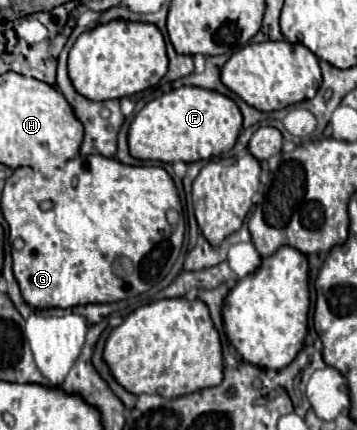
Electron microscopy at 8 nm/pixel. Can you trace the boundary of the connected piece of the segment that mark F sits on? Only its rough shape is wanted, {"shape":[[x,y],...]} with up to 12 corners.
{"shape":[[181,86],[131,122],[139,160],[195,162],[229,152],[239,106]]}

